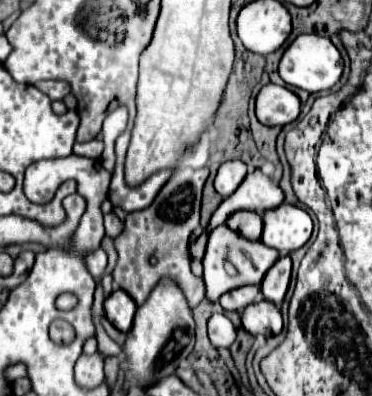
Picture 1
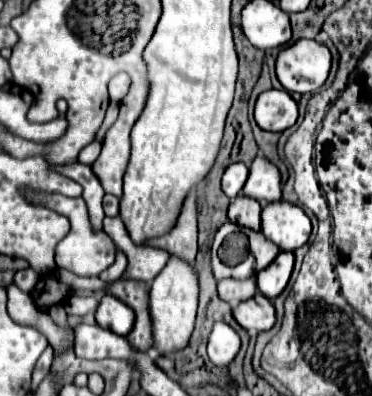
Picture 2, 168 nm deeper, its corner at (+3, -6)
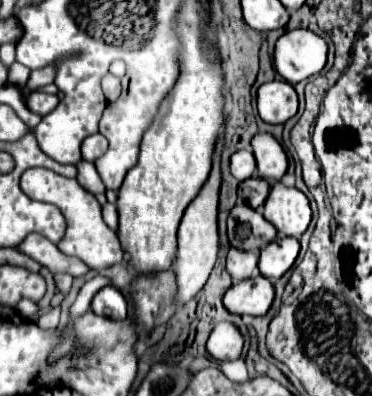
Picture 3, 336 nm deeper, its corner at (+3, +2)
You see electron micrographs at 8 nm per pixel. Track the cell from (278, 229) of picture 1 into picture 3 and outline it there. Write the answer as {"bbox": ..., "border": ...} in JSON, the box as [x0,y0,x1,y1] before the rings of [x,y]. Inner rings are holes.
{"bbox":[262,182,312,238],"border":[[[282,182],[272,184],[272,190],[262,206],[262,214],[276,226],[278,236],[282,238],[300,238],[306,232],[312,218],[306,194],[294,186],[284,186]]]}

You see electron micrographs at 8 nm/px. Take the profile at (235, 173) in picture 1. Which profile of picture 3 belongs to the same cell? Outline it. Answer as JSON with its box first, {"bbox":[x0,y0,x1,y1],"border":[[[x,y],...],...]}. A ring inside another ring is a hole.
{"bbox":[230,150,256,182],"border":[[[238,150],[232,160],[230,160],[230,170],[234,174],[234,178],[238,178],[240,182],[254,176],[256,174],[256,160],[254,154],[248,150]]]}

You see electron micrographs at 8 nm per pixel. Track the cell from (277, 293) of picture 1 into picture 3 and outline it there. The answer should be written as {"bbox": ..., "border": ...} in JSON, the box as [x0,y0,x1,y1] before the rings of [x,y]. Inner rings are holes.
{"bbox":[258,238,300,280],"border":[[[276,238],[274,242],[270,242],[260,250],[260,262],[258,262],[260,274],[278,280],[286,270],[290,270],[298,252],[300,244],[296,238]]]}

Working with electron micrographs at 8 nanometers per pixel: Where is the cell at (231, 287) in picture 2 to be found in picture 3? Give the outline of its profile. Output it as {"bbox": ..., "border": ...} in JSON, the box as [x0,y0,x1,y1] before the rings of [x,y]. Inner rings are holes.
{"bbox":[226,248,258,282],"border":[[[230,248],[226,270],[232,276],[232,282],[240,282],[258,274],[258,252],[248,252],[240,248]]]}

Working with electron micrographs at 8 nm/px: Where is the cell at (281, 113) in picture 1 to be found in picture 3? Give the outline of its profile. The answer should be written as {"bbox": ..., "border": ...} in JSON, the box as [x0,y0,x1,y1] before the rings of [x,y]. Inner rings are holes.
{"bbox":[258,80,298,124],"border":[[[272,80],[258,90],[258,114],[266,124],[284,124],[298,112],[294,86],[284,80]]]}

